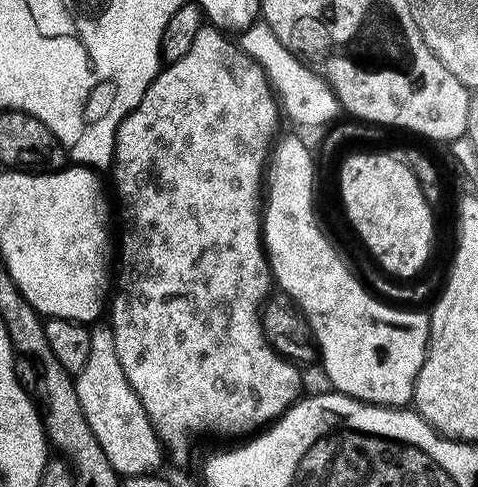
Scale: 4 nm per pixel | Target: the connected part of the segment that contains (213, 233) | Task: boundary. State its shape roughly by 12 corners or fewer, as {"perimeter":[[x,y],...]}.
{"perimeter":[[203,25],[116,127],[110,326],[176,463],[301,398],[263,69]]}

